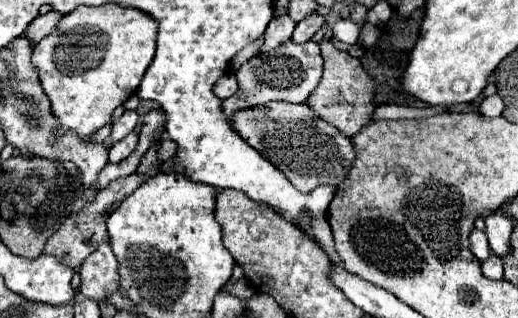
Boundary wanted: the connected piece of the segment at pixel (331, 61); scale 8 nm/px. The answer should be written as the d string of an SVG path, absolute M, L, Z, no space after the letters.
M323 40L321 54L325 60L325 72L323 72L321 84L317 86L317 90L309 98L309 108L313 108L313 112L317 112L317 116L321 116L325 122L339 128L345 136L355 136L361 128L365 128L373 120L375 82L363 70L359 58L353 58L351 54L335 48L333 42Z

